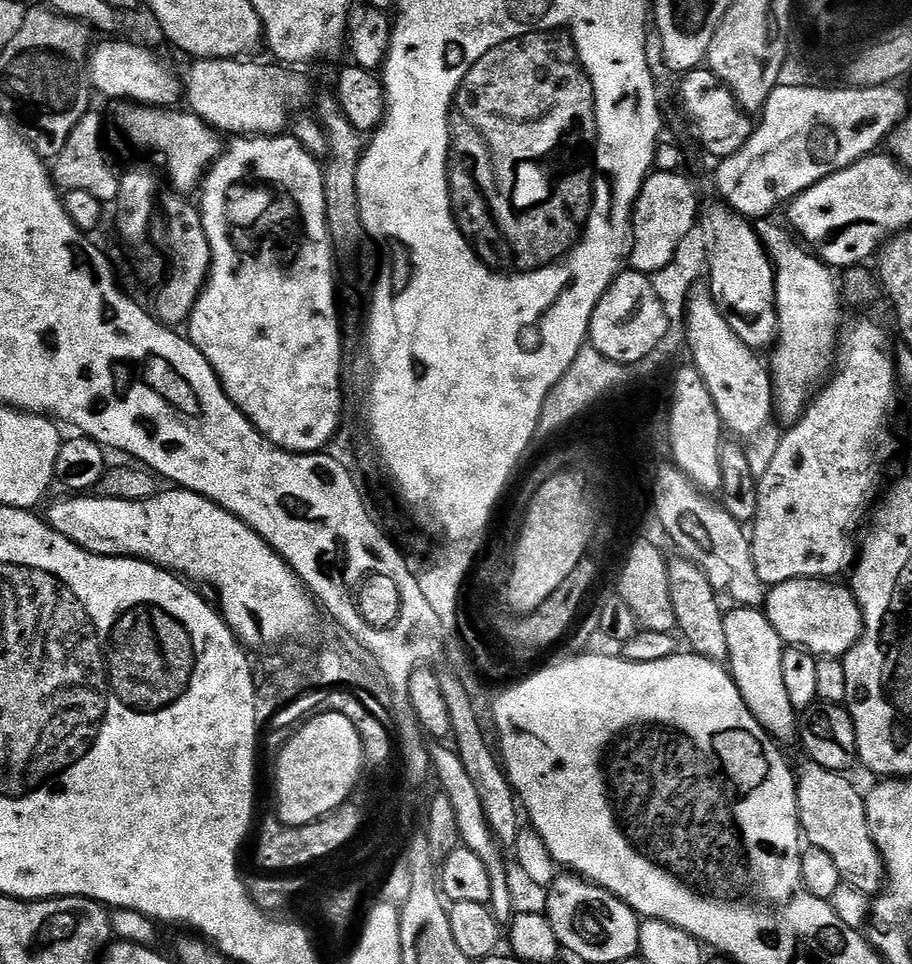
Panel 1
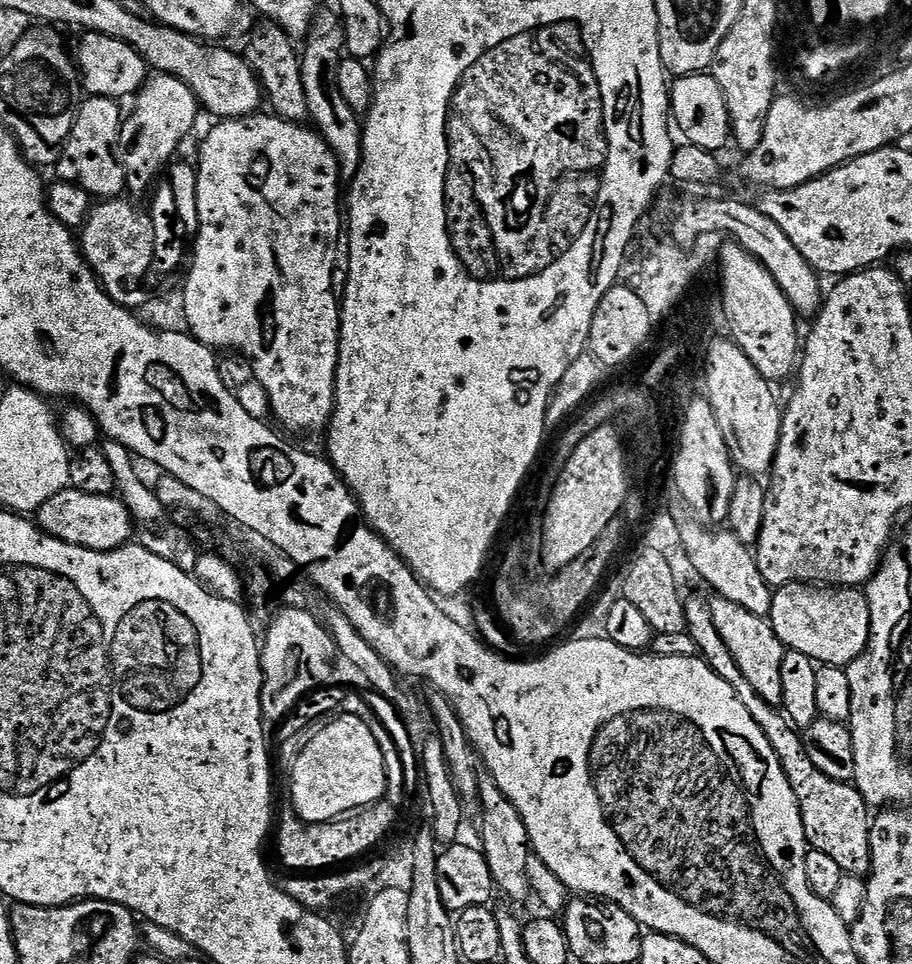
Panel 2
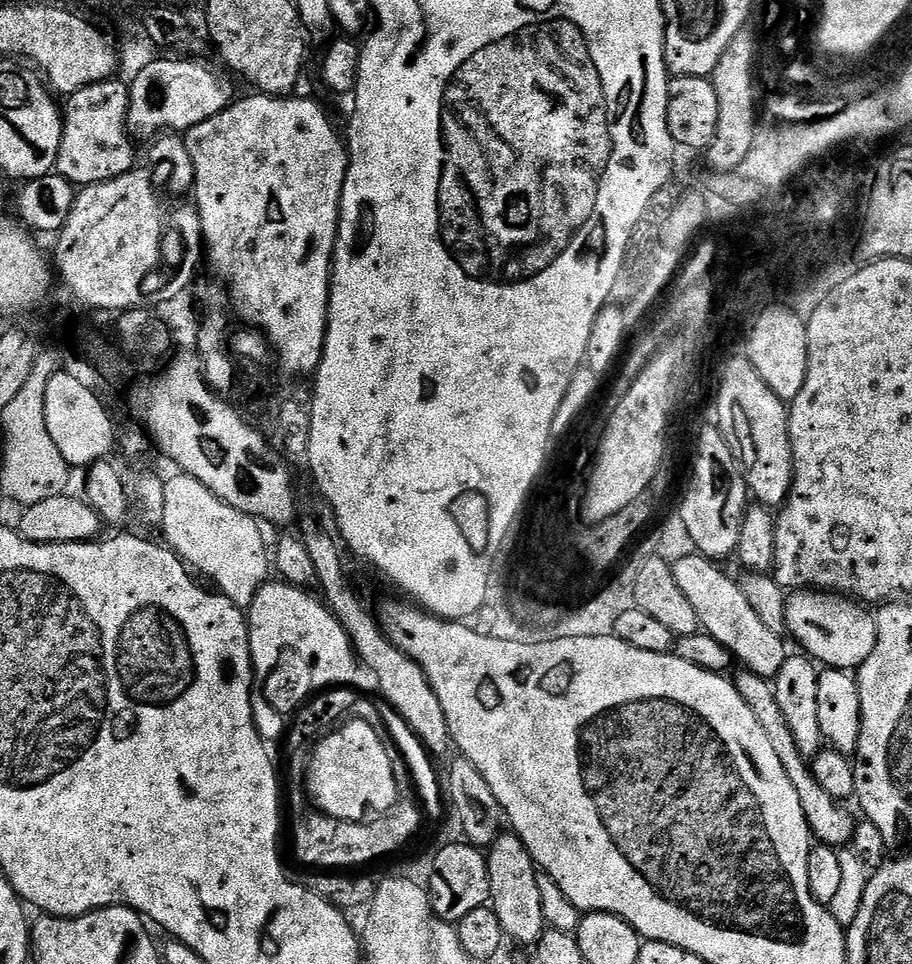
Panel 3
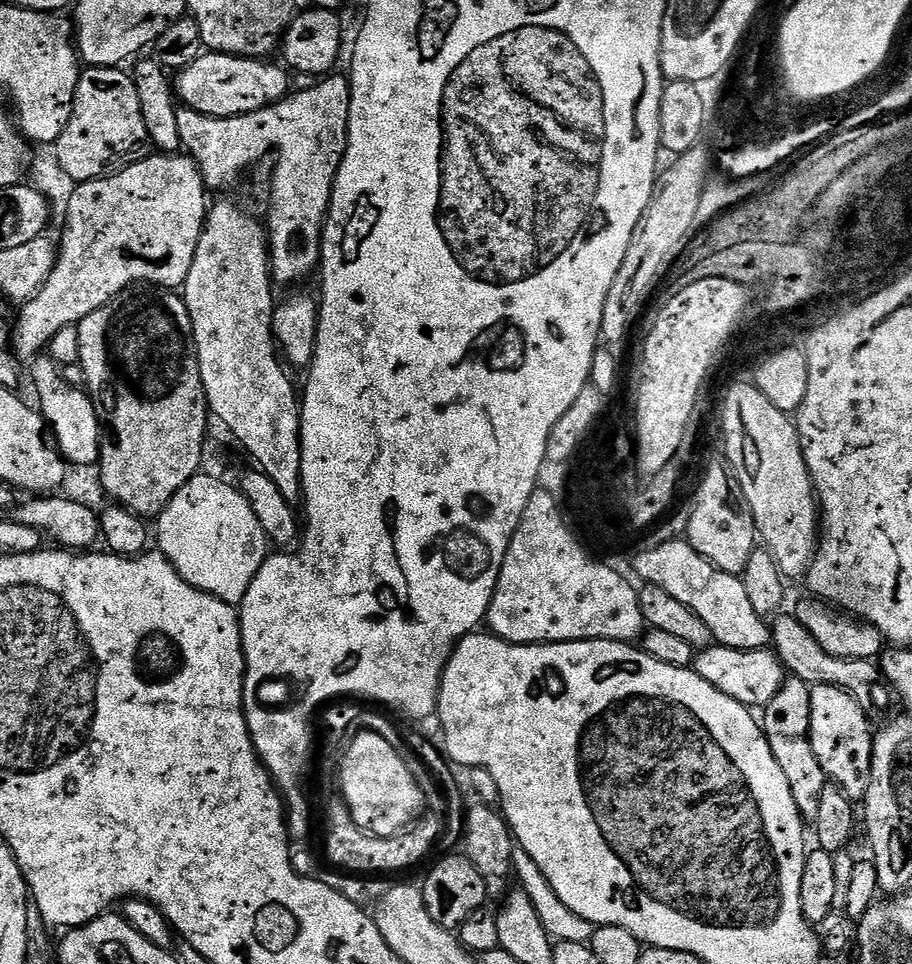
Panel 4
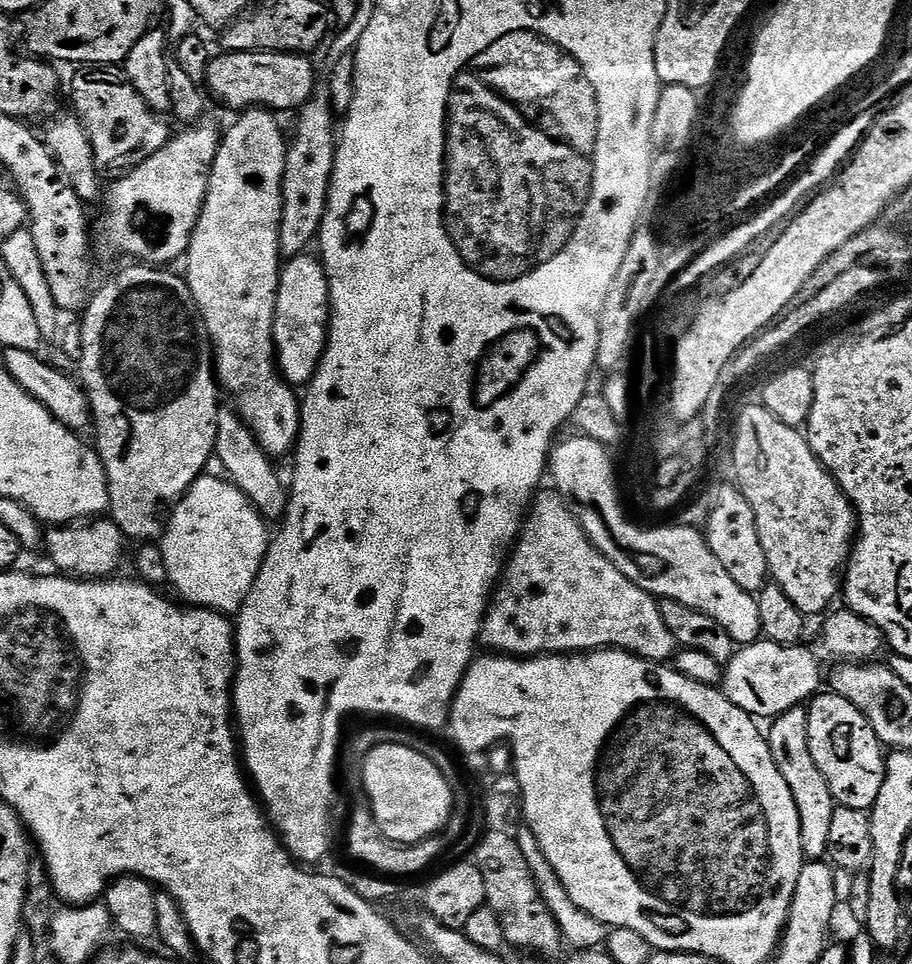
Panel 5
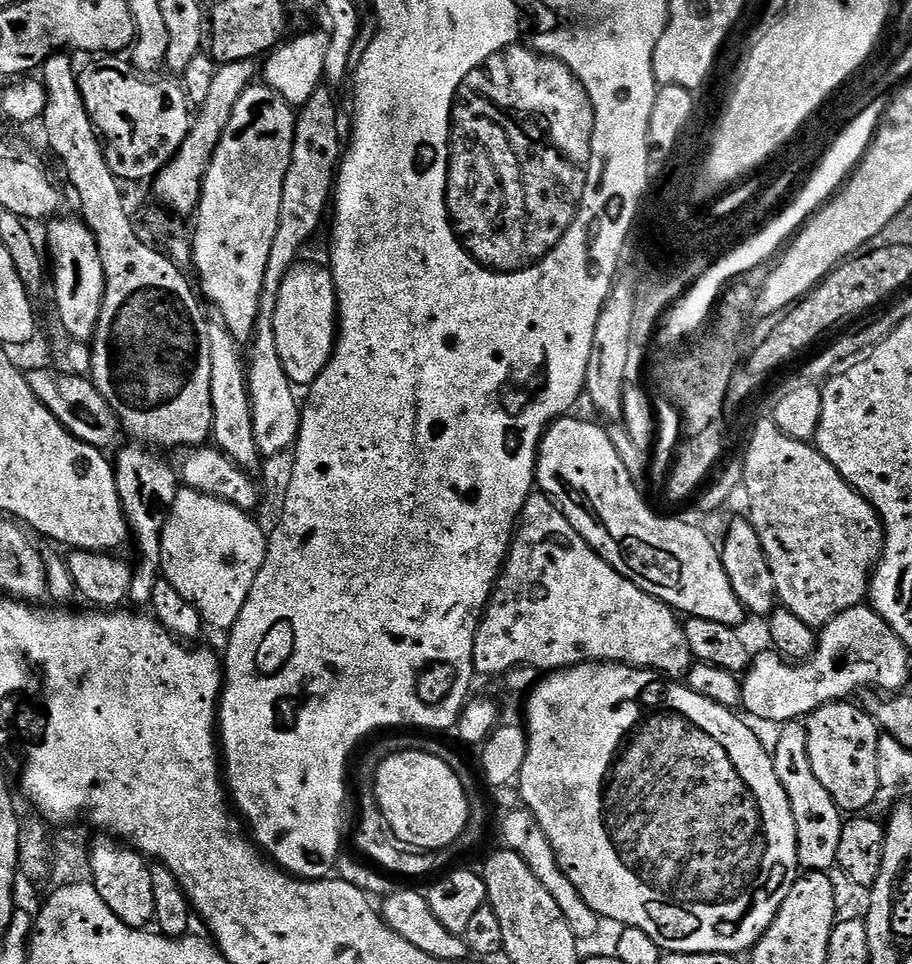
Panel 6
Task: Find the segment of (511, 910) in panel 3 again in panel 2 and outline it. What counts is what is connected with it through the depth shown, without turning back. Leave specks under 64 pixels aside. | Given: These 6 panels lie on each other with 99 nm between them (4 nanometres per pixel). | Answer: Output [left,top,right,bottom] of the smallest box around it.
[477,770,530,902]

